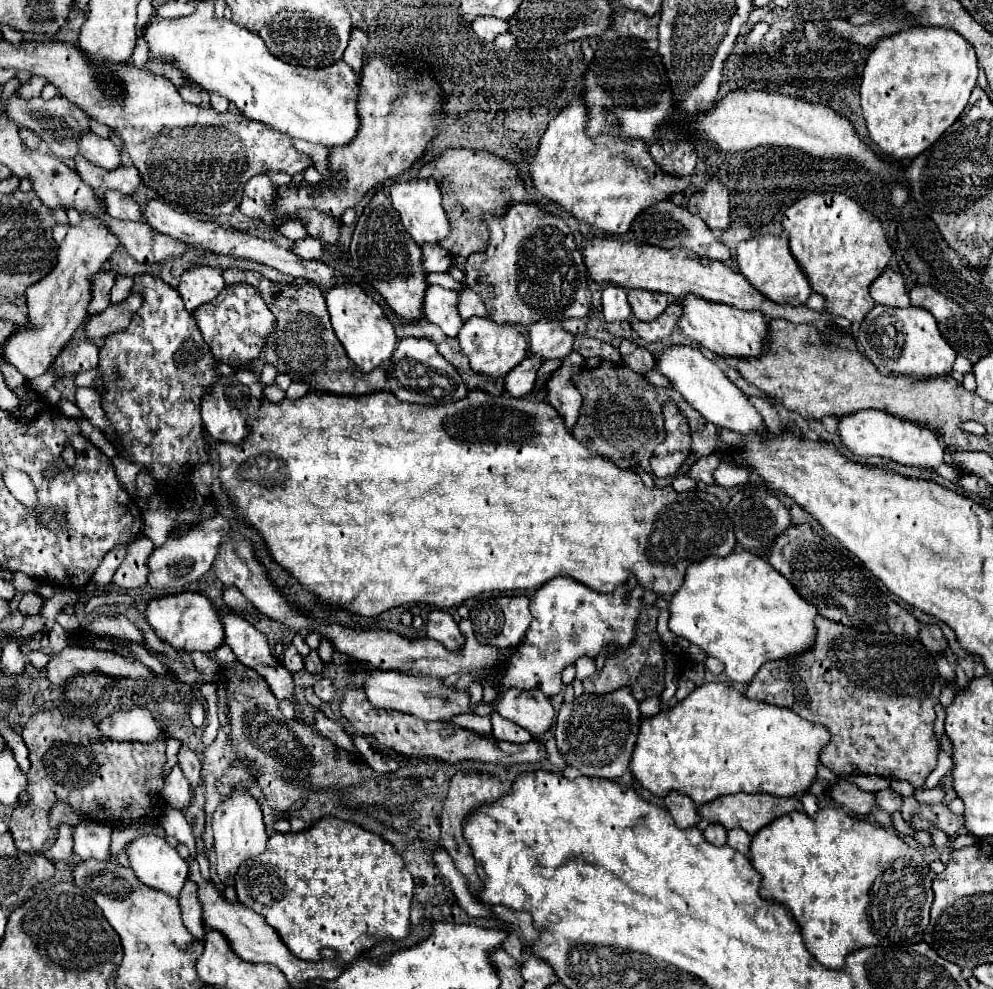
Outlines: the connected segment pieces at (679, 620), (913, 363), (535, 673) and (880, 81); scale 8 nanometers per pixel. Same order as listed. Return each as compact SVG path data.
M732 552L726 558L708 556L688 566L682 586L670 598L668 628L674 636L686 638L690 644L700 646L708 656L718 658L726 666L726 674L742 684L748 684L760 666L768 660L780 660L796 652L808 650L814 640L816 608L800 600L798 592L780 576L764 558L752 552Z
M876 304L860 324L858 350L868 356L868 360L874 362L876 368L884 368L894 374L918 374L926 378L938 374L954 374L952 364L956 360L956 352L942 338L934 316L924 308L890 308Z
M556 576L554 580L548 580L548 584L542 584L530 600L532 626L526 634L526 642L506 662L498 692L516 686L524 690L542 690L546 696L556 696L562 690L560 674L564 666L574 664L584 654L596 658L604 644L612 644L608 654L620 646L628 646L634 640L636 616L640 608L644 604L654 604L658 594L642 586L632 588L628 602L626 594L626 586L616 588L612 594L602 594L568 576Z
M914 26L882 38L866 62L860 86L862 114L872 142L894 160L920 156L960 118L976 78L976 52L954 30Z

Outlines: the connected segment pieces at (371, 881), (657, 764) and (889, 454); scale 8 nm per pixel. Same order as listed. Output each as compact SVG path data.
M324 816L312 828L302 832L270 836L266 850L244 860L234 880L238 900L254 912L262 914L268 924L278 930L290 952L306 962L318 962L320 948L330 948L340 956L340 960L350 962L378 942L402 940L410 932L410 902L414 880L406 870L404 860L374 832L334 816Z
M712 682L698 686L672 710L664 710L650 718L642 716L638 740L630 760L630 772L634 780L654 796L664 798L676 790L680 794L688 794L696 804L712 802L714 798L726 796L728 792L766 792L772 796L788 798L802 794L812 784L812 780L816 778L818 752L824 744L828 744L826 728L800 720L800 716L788 712L788 708L748 700L738 690L720 682Z
M860 410L850 416L840 416L838 436L852 454L862 458L880 456L886 460L894 460L902 466L920 466L920 468L936 468L944 462L944 448L934 432L878 410Z

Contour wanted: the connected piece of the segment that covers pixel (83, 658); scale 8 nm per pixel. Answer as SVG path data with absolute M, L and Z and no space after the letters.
M66 646L60 654L52 654L46 666L46 676L52 684L64 684L66 678L76 676L79 672L89 673L93 670L116 670L120 658L117 653L80 646Z

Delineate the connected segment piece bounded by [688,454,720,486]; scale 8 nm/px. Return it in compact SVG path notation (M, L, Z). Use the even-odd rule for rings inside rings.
M712 454L712 456L706 456L706 458L700 458L692 468L690 468L690 472L688 472L688 476L690 478L696 478L696 480L700 480L702 484L708 484L708 486L712 486L712 484L716 484L716 480L714 480L714 470L716 470L716 466L720 464L720 460L718 460L718 456L716 454Z

